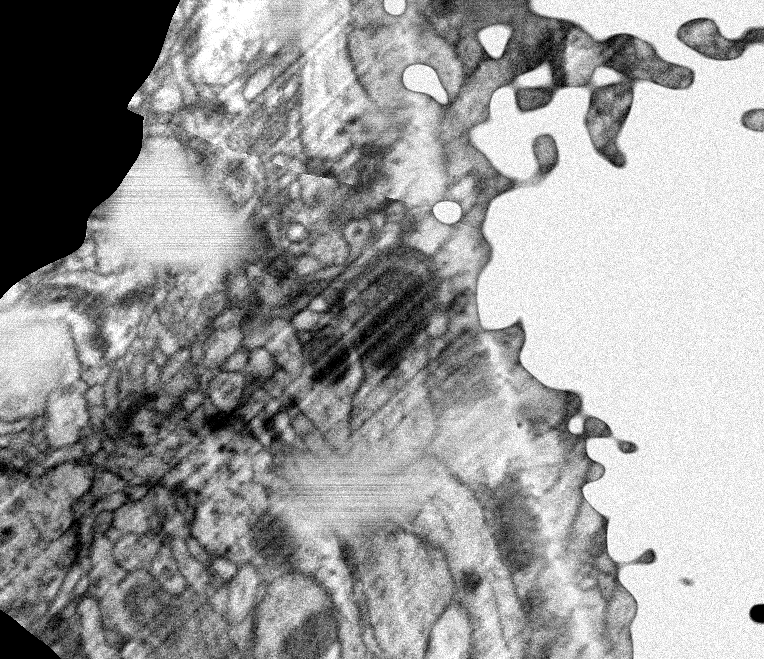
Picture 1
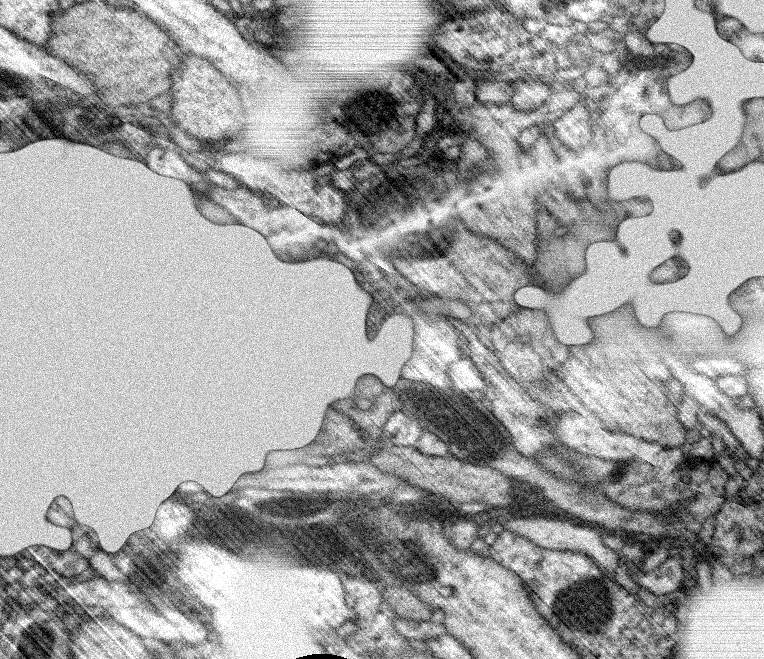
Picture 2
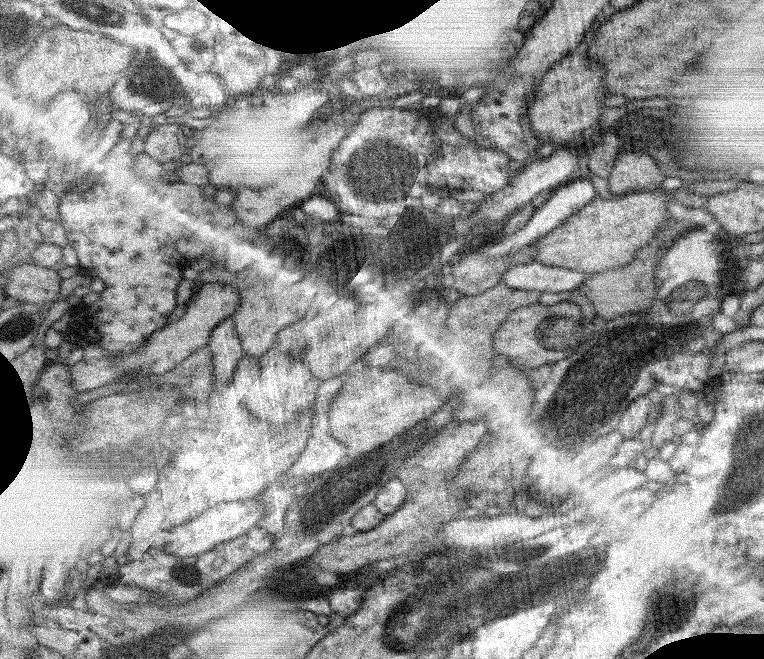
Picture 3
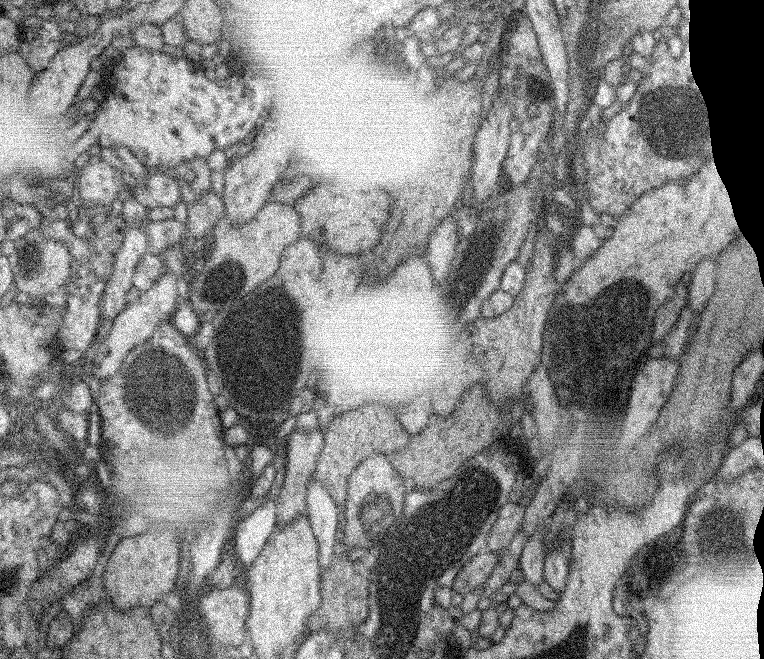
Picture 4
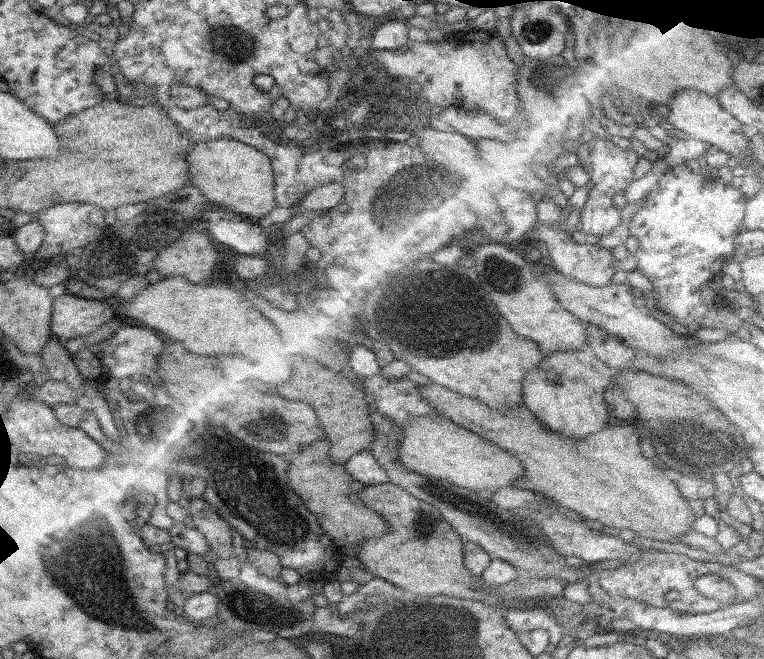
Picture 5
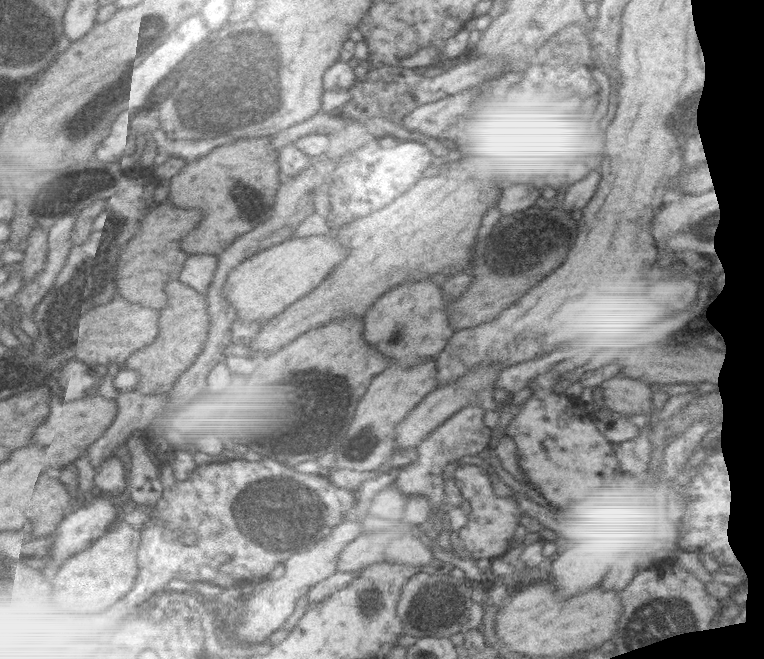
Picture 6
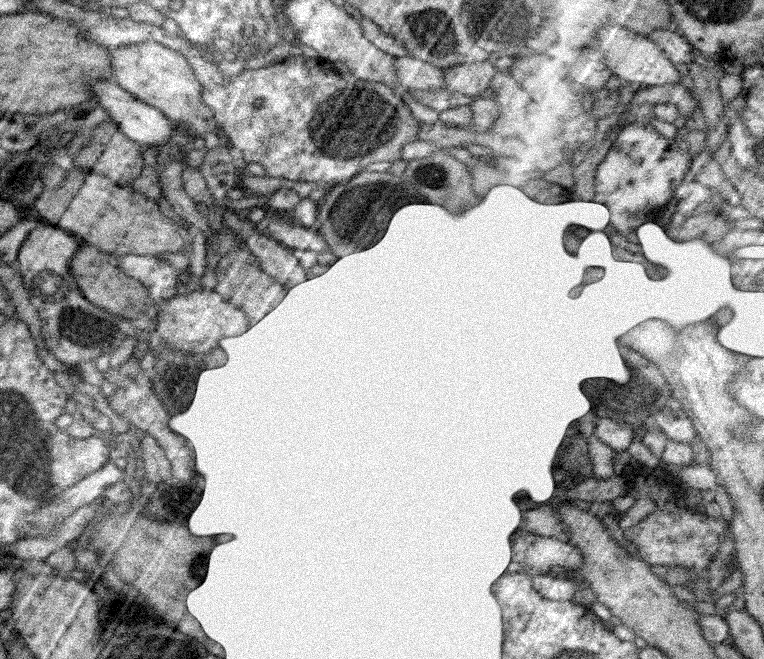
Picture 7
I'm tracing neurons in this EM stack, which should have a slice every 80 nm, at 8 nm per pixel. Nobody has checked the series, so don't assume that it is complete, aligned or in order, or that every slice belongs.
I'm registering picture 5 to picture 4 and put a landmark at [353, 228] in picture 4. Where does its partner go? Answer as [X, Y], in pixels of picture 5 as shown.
[559, 413]

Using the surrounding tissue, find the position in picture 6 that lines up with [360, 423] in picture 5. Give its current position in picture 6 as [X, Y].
[204, 317]

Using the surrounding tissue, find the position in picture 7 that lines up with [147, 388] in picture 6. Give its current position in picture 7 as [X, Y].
[235, 262]

